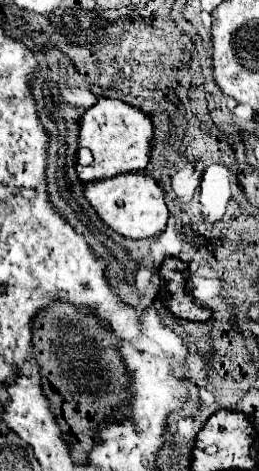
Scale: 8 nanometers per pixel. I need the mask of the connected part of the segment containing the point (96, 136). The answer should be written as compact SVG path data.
M99 99L93 107L85 111L79 119L79 139L77 147L87 147L93 153L93 163L87 167L77 167L77 177L81 183L109 179L121 173L143 171L151 155L153 125L143 111L119 99Z

